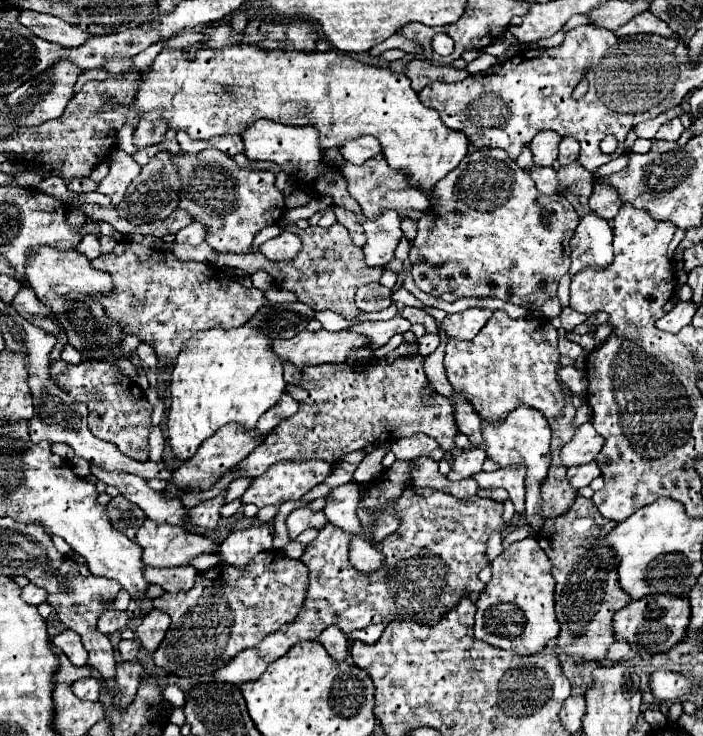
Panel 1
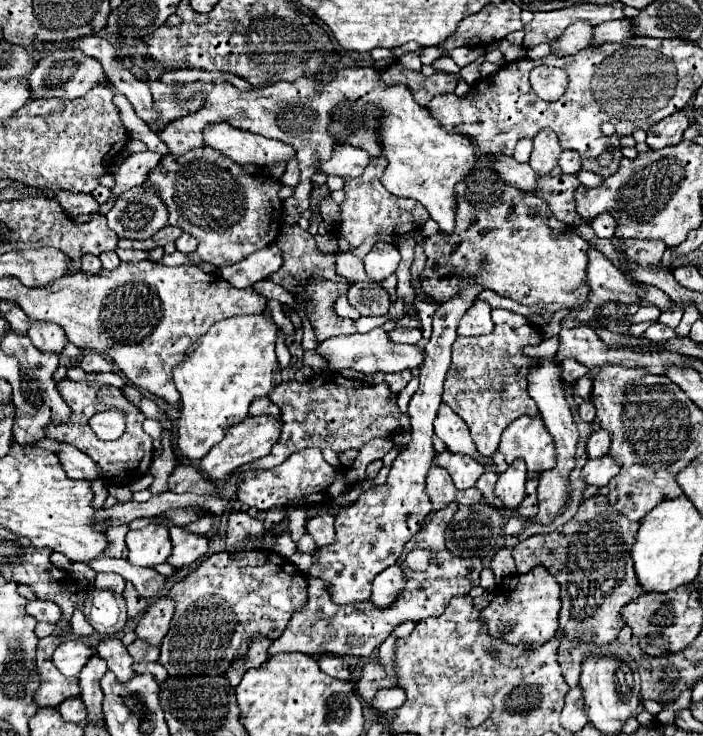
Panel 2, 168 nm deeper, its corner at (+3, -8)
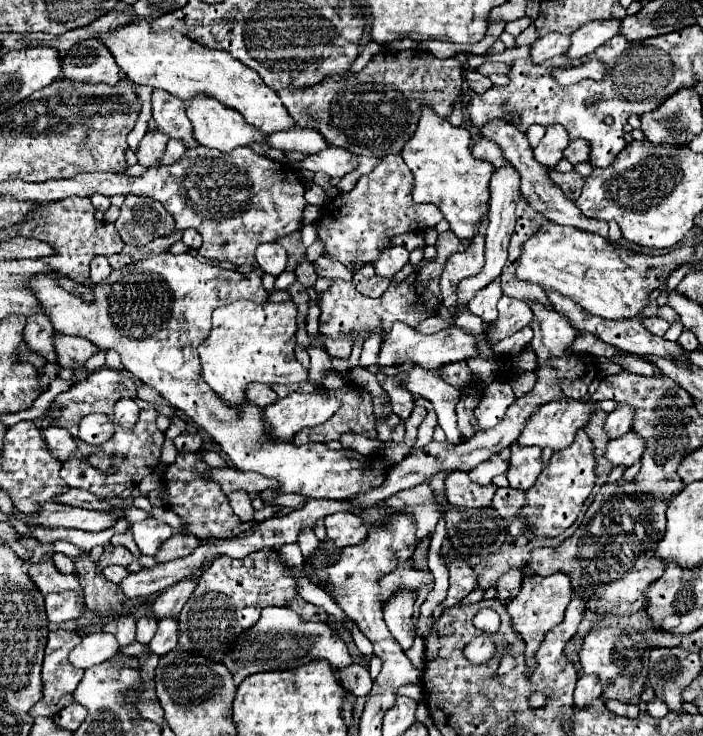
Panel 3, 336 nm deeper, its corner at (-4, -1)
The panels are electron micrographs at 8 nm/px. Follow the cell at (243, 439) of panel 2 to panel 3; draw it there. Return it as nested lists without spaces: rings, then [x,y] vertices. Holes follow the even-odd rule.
[[[326,391],[290,393],[262,411],[264,423],[270,427],[270,439],[290,441],[304,427],[316,427],[340,409],[338,399]]]

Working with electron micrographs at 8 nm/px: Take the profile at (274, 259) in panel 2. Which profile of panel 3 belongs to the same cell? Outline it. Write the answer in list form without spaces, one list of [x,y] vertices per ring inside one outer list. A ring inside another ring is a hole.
[[[262,243],[262,245],[258,245],[256,261],[264,273],[278,277],[286,269],[288,253],[284,251],[284,247],[280,243]]]

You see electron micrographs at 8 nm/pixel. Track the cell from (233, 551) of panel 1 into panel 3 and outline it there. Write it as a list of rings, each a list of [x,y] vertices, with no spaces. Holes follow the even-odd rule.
[[[238,491],[234,495],[228,497],[234,513],[246,523],[246,521],[254,521],[254,507],[252,507],[252,497],[246,491]]]

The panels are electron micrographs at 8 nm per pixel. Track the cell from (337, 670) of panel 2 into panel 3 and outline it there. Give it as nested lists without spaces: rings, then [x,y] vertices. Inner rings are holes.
[[[358,663],[338,669],[338,675],[340,675],[342,687],[352,695],[368,695],[372,689],[372,679],[368,675],[368,669]]]

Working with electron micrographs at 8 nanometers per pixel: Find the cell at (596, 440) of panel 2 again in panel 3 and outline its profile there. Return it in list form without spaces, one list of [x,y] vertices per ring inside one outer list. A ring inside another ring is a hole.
[[[618,405],[612,413],[608,413],[604,423],[604,431],[608,439],[618,439],[624,433],[628,433],[632,417],[634,417],[634,409],[630,409],[628,405]]]

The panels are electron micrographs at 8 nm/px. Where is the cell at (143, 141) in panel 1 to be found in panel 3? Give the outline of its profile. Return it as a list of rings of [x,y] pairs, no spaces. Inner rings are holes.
[[[148,21],[128,23],[116,33],[106,33],[98,39],[102,39],[104,45],[110,49],[118,67],[138,85],[160,87],[182,99],[184,103],[190,103],[194,97],[200,95],[212,97],[222,105],[236,109],[250,125],[262,129],[264,133],[286,131],[296,125],[282,105],[278,93],[270,89],[254,69],[242,65],[226,51],[198,45],[178,31],[154,33],[150,31]]]

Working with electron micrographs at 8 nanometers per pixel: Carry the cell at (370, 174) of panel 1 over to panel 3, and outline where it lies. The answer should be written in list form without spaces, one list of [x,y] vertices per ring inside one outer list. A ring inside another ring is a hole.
[[[386,155],[382,161],[368,173],[358,179],[352,191],[338,195],[328,203],[328,215],[334,221],[318,221],[318,237],[324,241],[324,255],[336,257],[346,267],[356,259],[372,263],[378,259],[378,253],[390,247],[390,237],[398,233],[416,231],[422,233],[428,227],[436,227],[444,217],[432,203],[414,203],[410,197],[412,173],[402,161],[400,155]]]

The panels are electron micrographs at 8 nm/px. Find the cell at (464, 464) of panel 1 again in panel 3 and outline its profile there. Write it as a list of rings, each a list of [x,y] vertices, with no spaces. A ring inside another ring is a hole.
[[[494,455],[494,457],[482,461],[478,467],[474,467],[474,469],[468,473],[468,477],[470,477],[474,483],[486,485],[486,483],[490,483],[496,475],[506,473],[506,469],[508,469],[508,463],[502,461],[498,455]]]

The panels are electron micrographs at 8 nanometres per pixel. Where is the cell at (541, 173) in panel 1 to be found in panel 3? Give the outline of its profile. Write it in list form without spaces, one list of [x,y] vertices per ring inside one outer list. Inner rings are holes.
[[[482,137],[478,143],[472,145],[472,153],[476,159],[484,159],[484,161],[490,161],[496,169],[500,169],[502,165],[506,165],[506,157],[502,153],[502,149],[492,141],[492,139],[486,139]]]

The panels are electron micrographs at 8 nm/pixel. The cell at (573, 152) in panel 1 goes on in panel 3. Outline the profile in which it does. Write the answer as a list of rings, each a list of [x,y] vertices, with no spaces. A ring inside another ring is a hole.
[[[584,139],[570,141],[570,145],[564,149],[564,157],[572,165],[578,165],[578,163],[588,161],[588,157],[590,157],[590,145],[588,145],[588,141],[584,141]]]

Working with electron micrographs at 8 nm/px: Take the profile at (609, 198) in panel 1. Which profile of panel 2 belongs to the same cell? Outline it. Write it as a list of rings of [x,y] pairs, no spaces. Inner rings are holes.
[[[601,214],[601,216],[597,216],[593,222],[591,222],[591,226],[593,226],[593,230],[595,230],[595,234],[599,236],[599,238],[613,238],[613,232],[615,232],[615,226],[617,226],[617,222],[615,222],[615,218],[611,216],[611,214]]]

